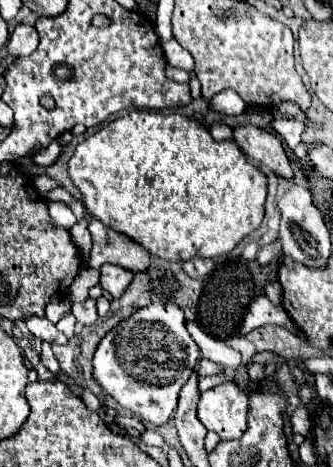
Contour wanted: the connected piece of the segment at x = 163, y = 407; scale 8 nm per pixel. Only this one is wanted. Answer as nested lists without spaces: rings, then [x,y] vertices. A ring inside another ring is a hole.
[[[151,303],[149,307],[143,307],[139,311],[135,311],[131,317],[127,317],[125,321],[121,321],[115,329],[111,329],[103,341],[99,343],[97,351],[95,351],[95,359],[93,359],[93,377],[99,381],[99,385],[125,409],[133,411],[135,415],[139,415],[143,421],[153,423],[153,425],[163,425],[171,419],[175,407],[177,407],[177,389],[181,389],[183,385],[183,373],[191,373],[197,367],[199,361],[199,347],[197,343],[191,339],[187,327],[185,327],[185,315],[181,311],[181,307],[177,303]],[[151,355],[161,355],[159,361],[155,361],[155,365],[151,367]],[[165,381],[175,381],[175,395],[171,391],[169,401],[167,395],[163,391],[161,395],[161,383]]]

